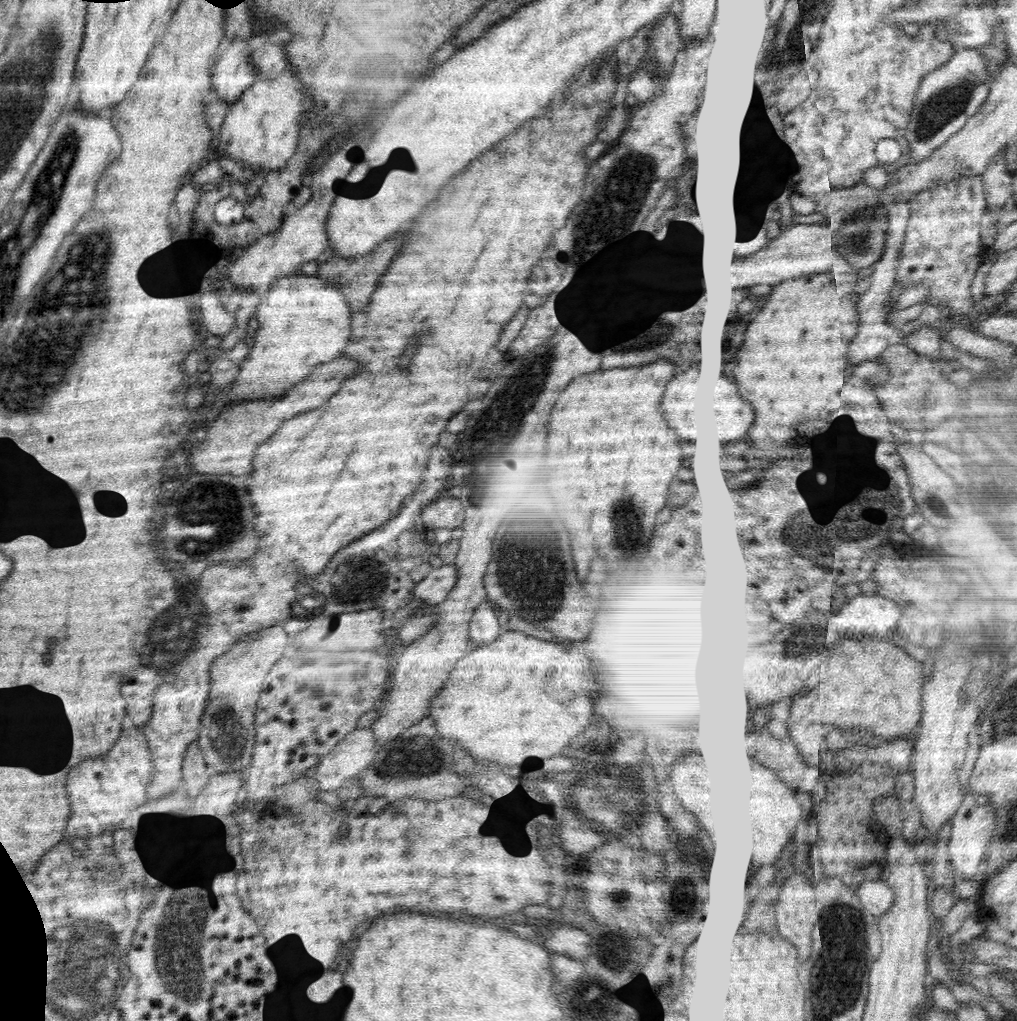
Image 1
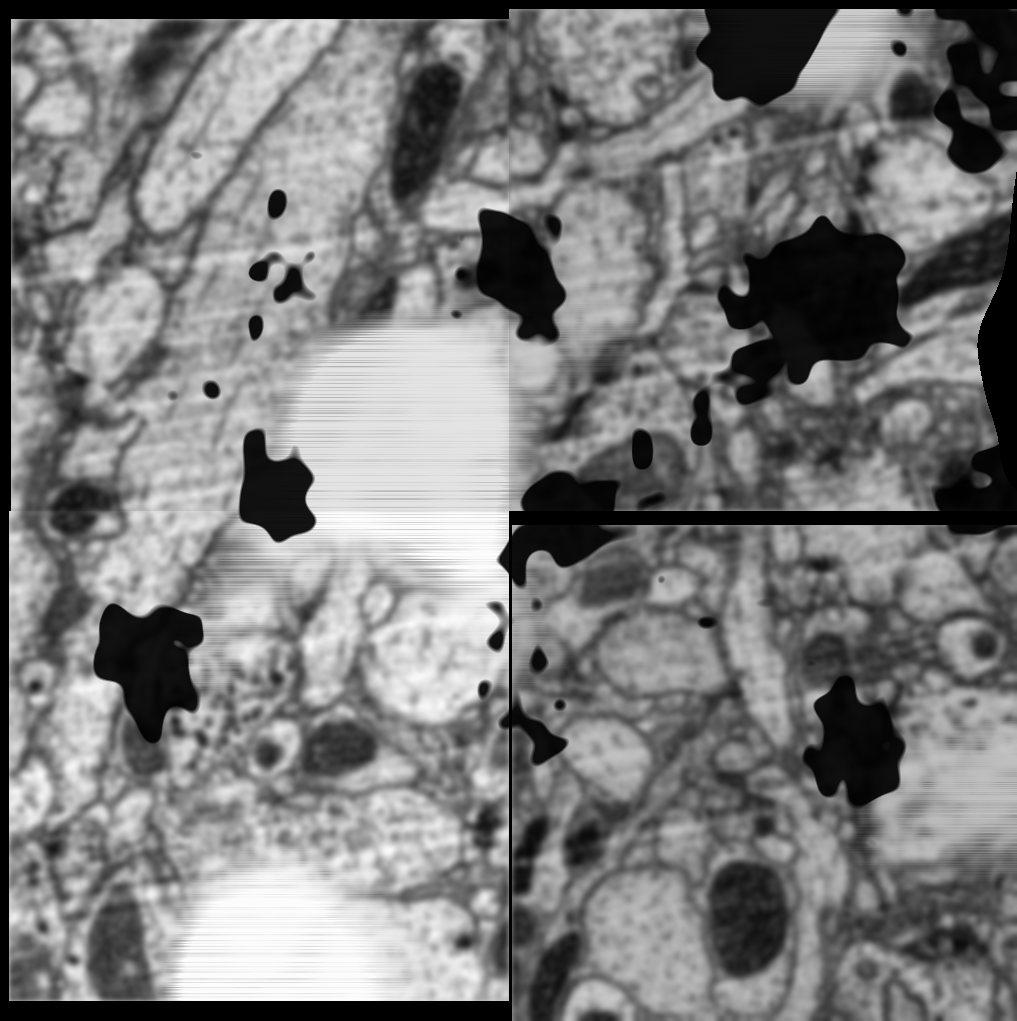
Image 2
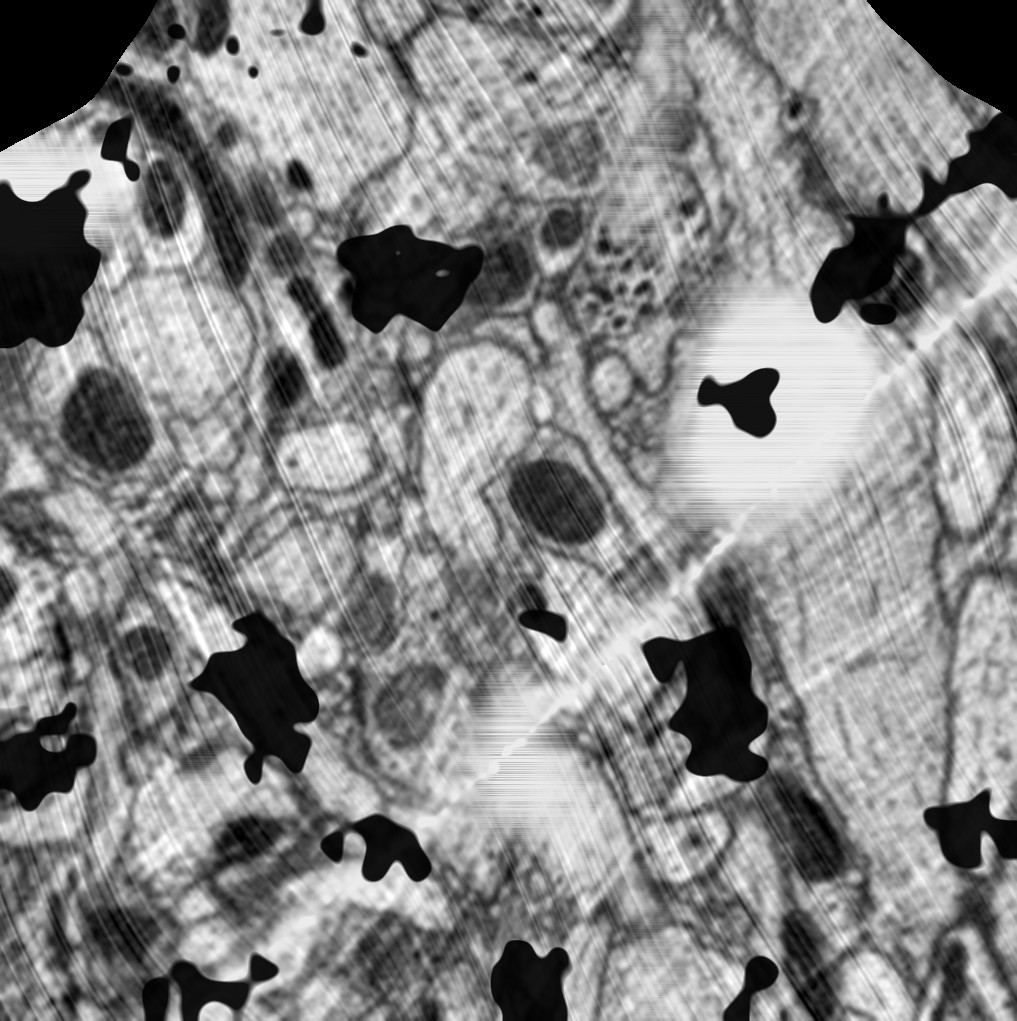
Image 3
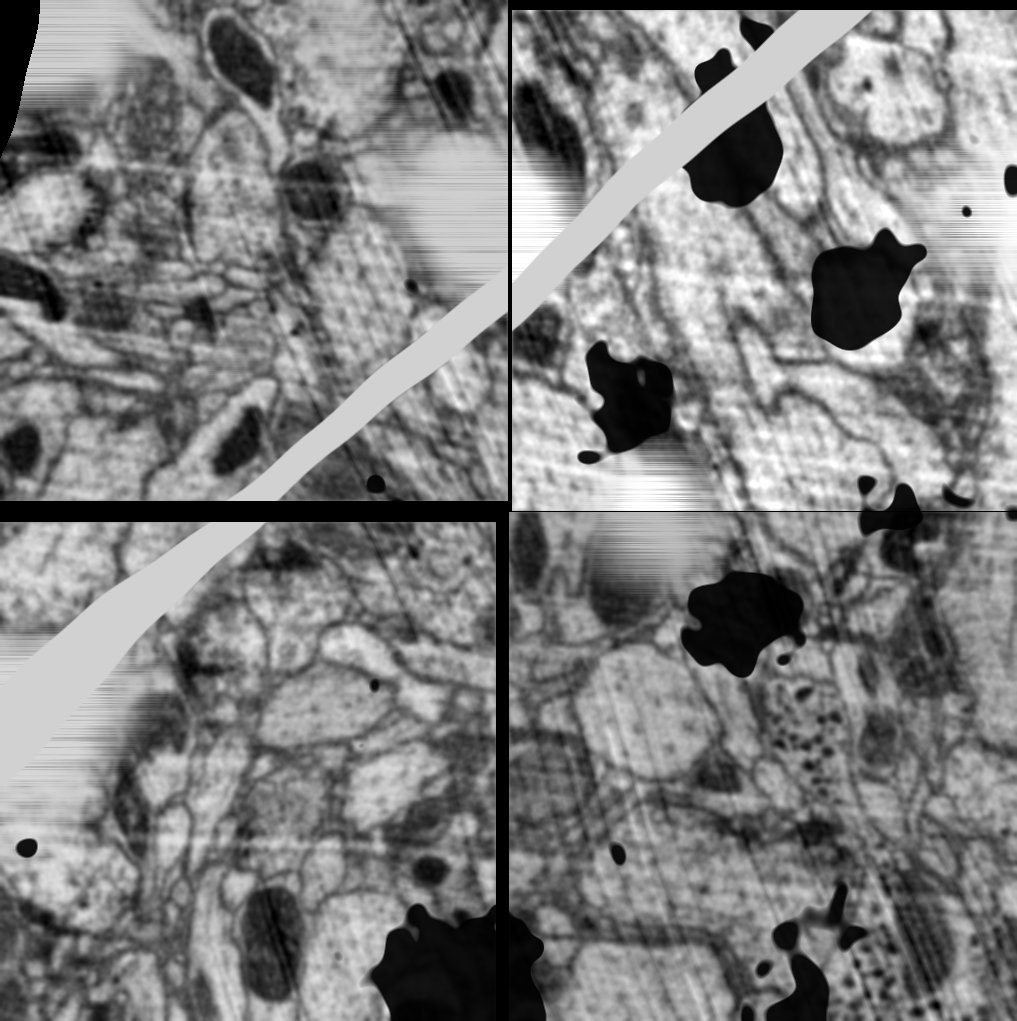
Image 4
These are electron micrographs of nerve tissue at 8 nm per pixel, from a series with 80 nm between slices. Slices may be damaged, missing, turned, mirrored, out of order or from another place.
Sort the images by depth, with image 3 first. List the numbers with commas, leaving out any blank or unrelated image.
3, 2, 1, 4

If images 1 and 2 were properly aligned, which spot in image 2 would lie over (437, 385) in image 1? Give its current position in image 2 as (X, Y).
(267, 362)

